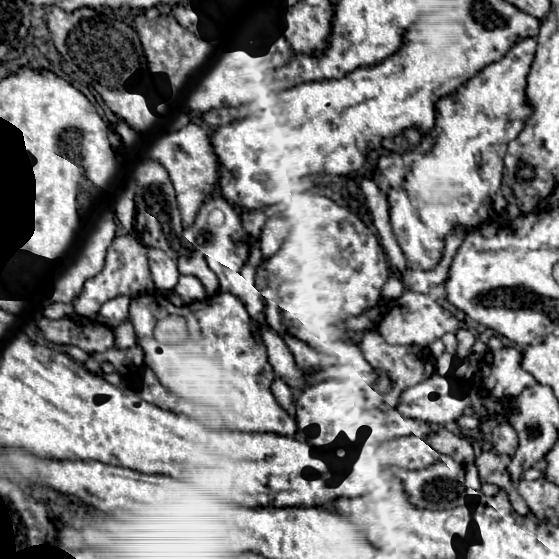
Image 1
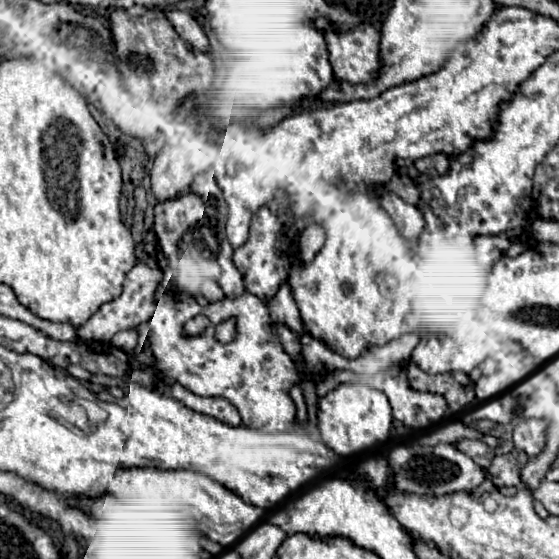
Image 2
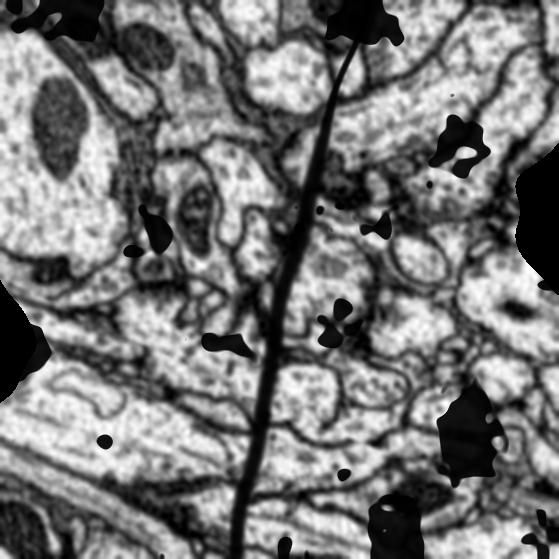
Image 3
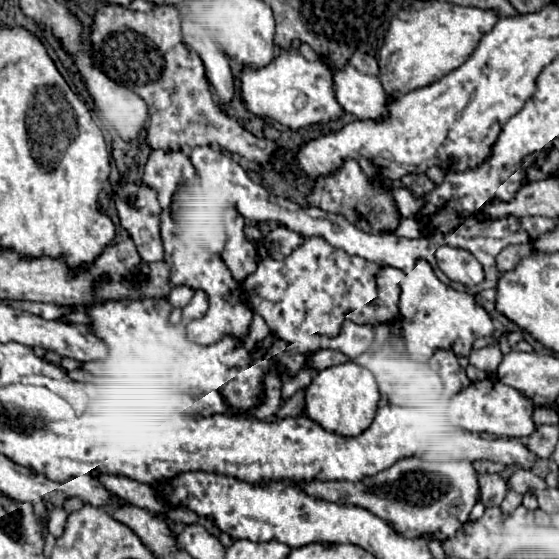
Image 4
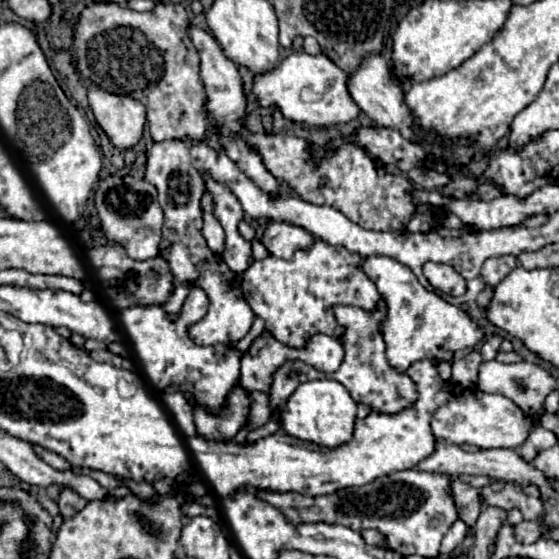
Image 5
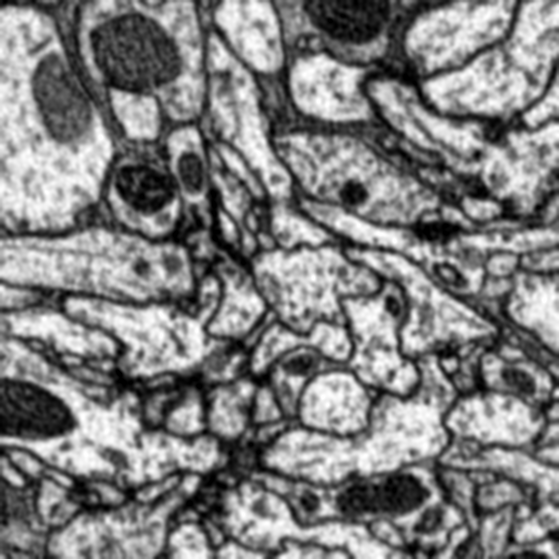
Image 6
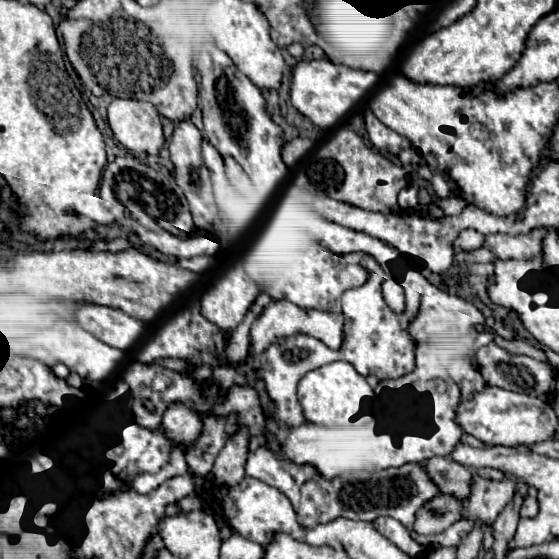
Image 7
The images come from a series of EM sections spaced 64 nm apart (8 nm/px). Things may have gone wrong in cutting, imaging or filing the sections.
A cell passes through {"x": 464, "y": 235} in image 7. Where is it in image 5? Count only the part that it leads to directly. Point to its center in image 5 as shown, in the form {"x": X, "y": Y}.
{"x": 496, "y": 268}

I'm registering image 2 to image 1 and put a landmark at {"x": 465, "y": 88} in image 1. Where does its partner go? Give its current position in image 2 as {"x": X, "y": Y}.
{"x": 495, "y": 106}

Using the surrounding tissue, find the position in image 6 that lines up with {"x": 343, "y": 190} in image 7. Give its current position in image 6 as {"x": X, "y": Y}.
{"x": 369, "y": 207}

